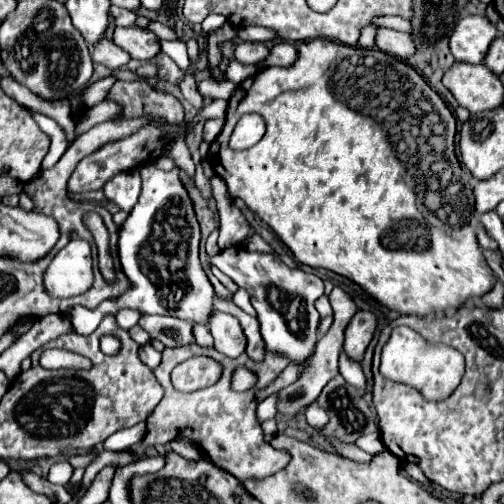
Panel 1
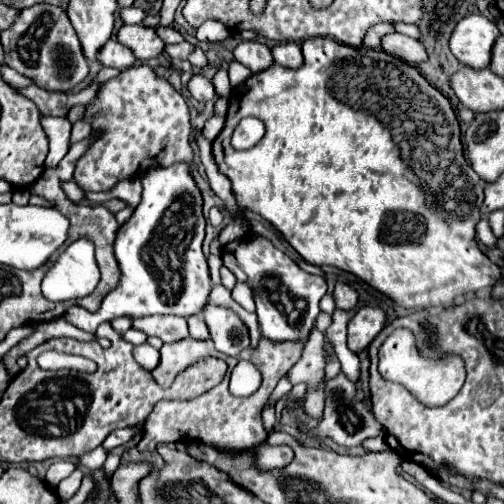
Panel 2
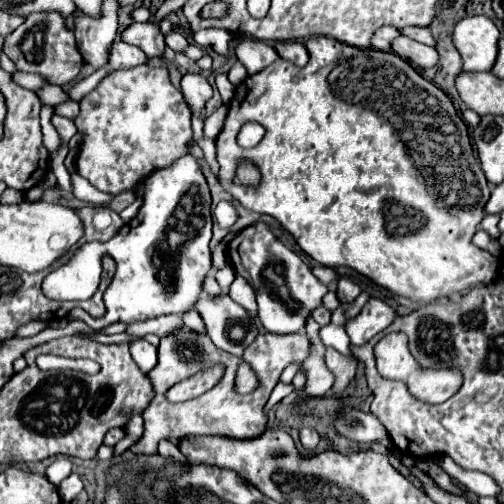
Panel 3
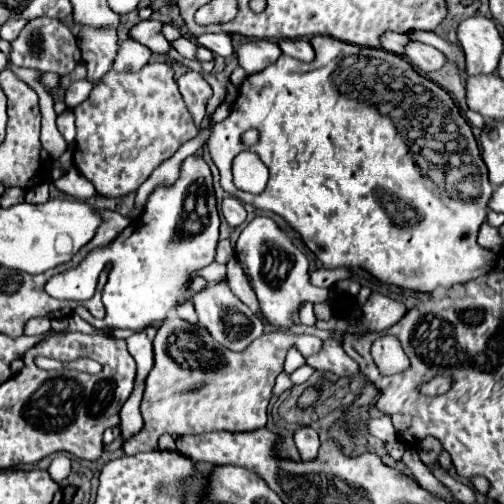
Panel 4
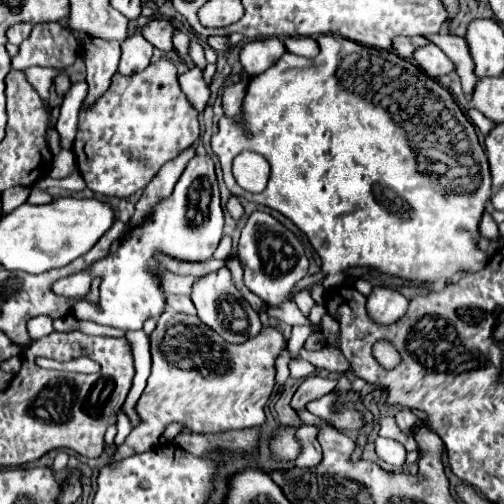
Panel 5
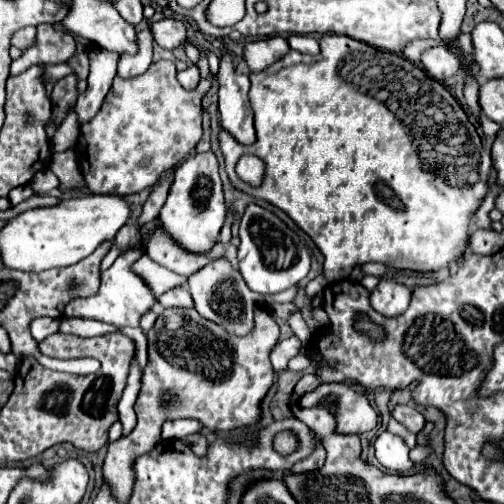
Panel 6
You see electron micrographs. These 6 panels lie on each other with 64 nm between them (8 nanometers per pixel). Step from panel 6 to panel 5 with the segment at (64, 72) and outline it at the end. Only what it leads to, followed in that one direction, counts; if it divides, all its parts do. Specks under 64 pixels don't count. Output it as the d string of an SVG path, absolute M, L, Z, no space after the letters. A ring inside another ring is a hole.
M32 66L26 70L28 72L28 80L32 80L32 86L40 92L40 97L44 100L48 114L51 115L51 108L49 107L50 93L49 89L52 86L52 80L60 74L58 68L40 68L40 66Z

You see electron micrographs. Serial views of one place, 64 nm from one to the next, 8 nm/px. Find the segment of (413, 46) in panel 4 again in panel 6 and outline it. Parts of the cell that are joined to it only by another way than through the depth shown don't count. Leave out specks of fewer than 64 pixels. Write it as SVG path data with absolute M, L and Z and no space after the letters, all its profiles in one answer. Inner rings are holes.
M434 46L422 54L422 66L428 76L442 82L460 70L460 60L444 46Z

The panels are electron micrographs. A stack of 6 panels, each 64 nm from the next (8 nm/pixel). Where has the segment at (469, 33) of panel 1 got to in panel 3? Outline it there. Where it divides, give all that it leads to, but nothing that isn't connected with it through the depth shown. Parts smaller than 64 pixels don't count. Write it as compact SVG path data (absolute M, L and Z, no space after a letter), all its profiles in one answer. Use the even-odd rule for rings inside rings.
M488 16L462 18L454 28L454 44L462 56L464 72L488 72L498 56L500 32Z

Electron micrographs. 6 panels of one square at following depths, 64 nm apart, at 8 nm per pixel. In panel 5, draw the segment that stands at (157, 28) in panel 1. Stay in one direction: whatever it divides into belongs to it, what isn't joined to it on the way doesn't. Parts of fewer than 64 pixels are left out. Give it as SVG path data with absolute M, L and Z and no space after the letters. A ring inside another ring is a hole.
M190 42L190 60L200 68L204 70L206 68L206 58L204 58L204 48L198 44L198 42Z

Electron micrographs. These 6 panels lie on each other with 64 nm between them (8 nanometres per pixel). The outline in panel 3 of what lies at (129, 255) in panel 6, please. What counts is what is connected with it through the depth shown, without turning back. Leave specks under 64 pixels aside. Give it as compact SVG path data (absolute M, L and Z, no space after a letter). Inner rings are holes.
M192 154L182 156L172 166L156 170L146 180L146 192L144 192L144 204L134 220L124 224L124 228L106 244L102 244L102 258L110 256L116 262L116 272L110 282L110 286L104 292L104 304L106 314L102 318L92 318L86 310L74 308L70 312L70 320L80 318L94 330L106 328L114 322L140 322L164 314L182 314L190 310L200 292L202 292L202 280L212 268L212 254L210 254L210 240L212 240L212 196L206 182L206 176L202 172L202 166Z

